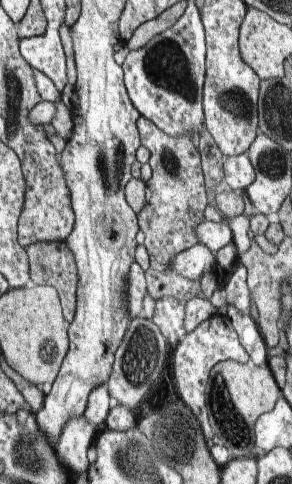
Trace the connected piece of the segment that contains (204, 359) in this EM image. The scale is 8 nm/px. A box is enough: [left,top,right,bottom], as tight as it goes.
[172,313,250,441]

